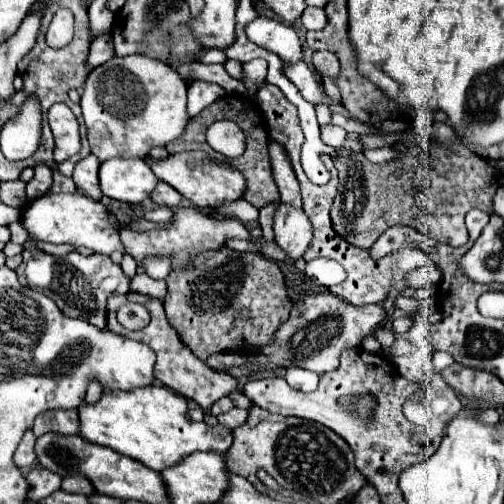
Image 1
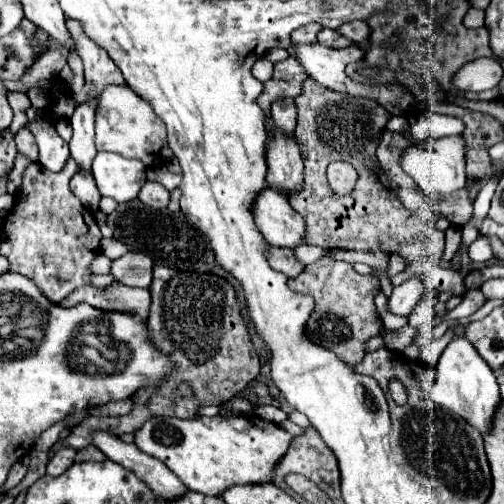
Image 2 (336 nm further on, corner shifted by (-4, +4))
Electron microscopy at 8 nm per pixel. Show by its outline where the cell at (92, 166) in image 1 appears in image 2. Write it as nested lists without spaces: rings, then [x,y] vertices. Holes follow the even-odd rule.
[[[79,169],[79,171],[73,175],[69,185],[71,191],[73,191],[83,205],[91,207],[93,211],[99,209],[101,193],[99,193],[99,189],[97,189],[97,185],[95,185],[95,179],[93,179],[93,175],[91,175],[89,171],[83,173],[83,171]]]

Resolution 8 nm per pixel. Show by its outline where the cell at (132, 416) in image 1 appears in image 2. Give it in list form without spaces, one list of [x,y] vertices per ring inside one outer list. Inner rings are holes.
[[[217,415],[217,417],[195,417],[195,419],[179,419],[179,417],[151,417],[147,419],[135,433],[135,445],[147,453],[163,461],[181,483],[197,493],[205,495],[221,495],[223,489],[237,483],[269,483],[271,473],[279,457],[287,451],[291,435],[283,431],[279,425],[265,421],[255,415]]]

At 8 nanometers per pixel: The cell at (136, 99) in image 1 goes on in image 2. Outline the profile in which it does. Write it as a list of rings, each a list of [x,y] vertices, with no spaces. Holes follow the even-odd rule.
[[[107,85],[103,89],[95,115],[95,147],[97,151],[119,153],[127,159],[141,159],[147,167],[169,157],[167,129],[163,121],[155,115],[153,107],[129,85]]]

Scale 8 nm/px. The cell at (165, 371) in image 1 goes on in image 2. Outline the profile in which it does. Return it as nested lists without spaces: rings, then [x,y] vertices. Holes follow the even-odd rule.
[[[113,281],[107,291],[97,291],[93,287],[75,289],[75,293],[71,293],[71,297],[63,299],[59,305],[75,307],[79,303],[87,303],[101,311],[121,311],[121,313],[139,315],[143,323],[147,323],[149,307],[151,307],[151,293],[149,289],[129,287],[119,281]]]

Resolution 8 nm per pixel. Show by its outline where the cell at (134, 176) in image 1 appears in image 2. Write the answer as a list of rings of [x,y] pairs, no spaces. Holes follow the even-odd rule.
[[[97,153],[93,161],[93,177],[101,195],[127,203],[135,199],[145,185],[147,167],[135,159],[123,159],[117,153]]]

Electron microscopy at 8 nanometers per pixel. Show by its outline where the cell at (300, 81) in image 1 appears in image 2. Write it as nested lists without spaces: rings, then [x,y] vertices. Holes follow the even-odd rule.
[[[391,115],[389,121],[387,121],[387,129],[393,131],[393,133],[405,133],[409,129],[409,123],[405,117],[397,117],[397,115]]]

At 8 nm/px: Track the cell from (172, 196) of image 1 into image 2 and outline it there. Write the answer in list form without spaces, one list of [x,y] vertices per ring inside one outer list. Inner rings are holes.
[[[147,181],[139,193],[139,199],[153,209],[165,209],[169,203],[169,191],[161,183]]]

